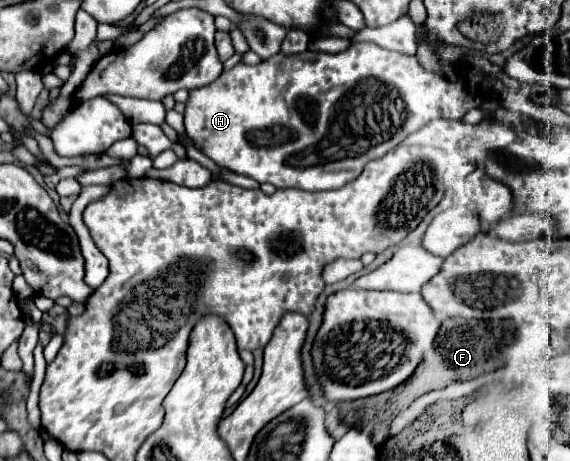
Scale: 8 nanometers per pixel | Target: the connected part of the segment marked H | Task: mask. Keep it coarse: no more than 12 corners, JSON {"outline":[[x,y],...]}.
{"outline":[[353,43],[189,91],[185,139],[277,189],[339,189],[463,81]]}

